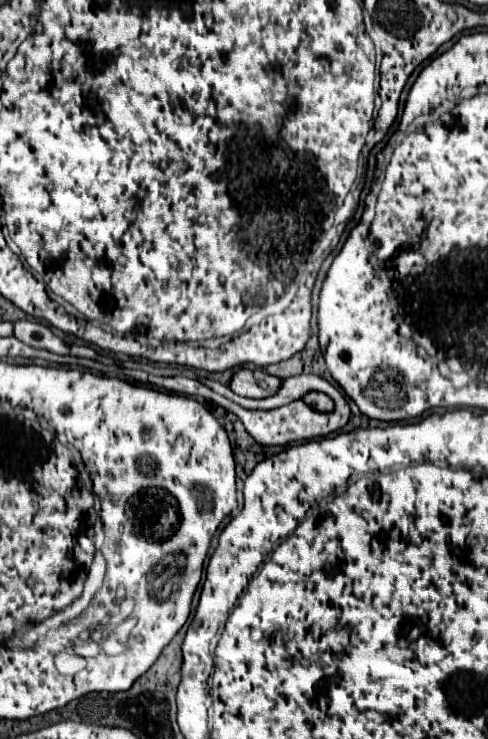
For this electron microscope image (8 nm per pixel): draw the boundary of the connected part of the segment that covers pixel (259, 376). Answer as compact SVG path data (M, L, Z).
M240 369L232 375L228 387L242 397L252 397L252 399L260 399L260 397L270 397L278 391L280 387L280 379L274 375L264 373L262 369L256 371L248 371L248 369Z

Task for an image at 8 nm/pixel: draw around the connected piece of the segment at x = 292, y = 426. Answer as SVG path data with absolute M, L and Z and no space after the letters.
M338 393L338 405L334 407L332 413L320 413L308 407L304 401L292 401L284 407L270 409L270 411L250 411L242 407L242 423L246 431L260 443L260 445L288 445L294 441L308 441L314 437L324 437L328 433L334 433L342 429L348 423L350 417L350 407L346 399Z

